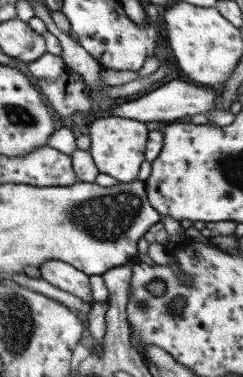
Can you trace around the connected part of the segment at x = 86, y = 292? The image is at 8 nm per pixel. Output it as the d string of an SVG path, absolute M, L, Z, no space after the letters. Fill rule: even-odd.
M52 259L42 264L39 270L41 276L48 282L62 287L62 290L74 293L74 296L92 304L88 275L74 268L69 262Z

